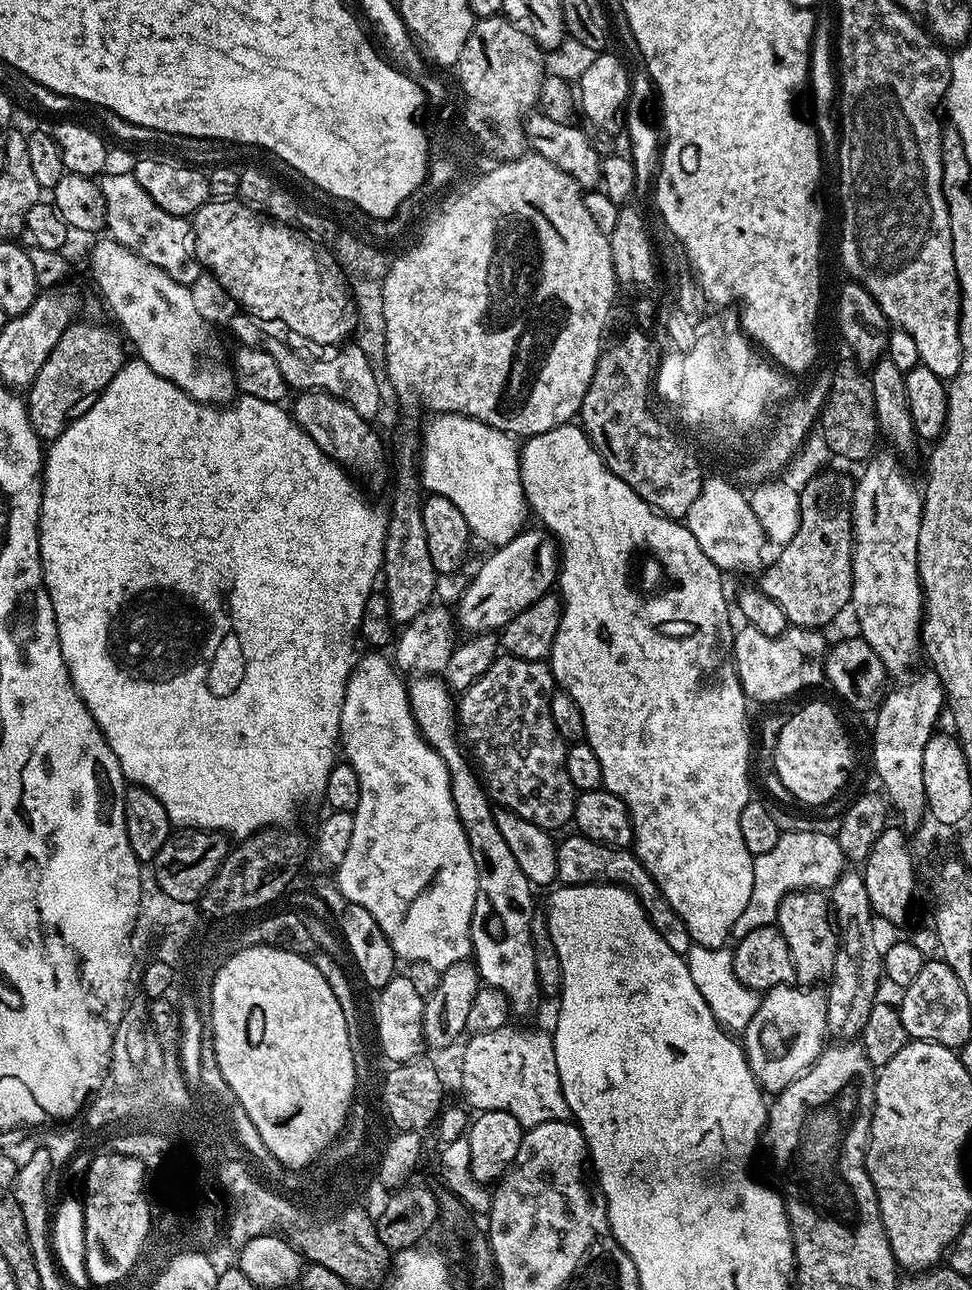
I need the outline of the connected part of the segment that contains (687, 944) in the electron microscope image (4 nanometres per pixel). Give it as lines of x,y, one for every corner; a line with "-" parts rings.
571,835
566,837
564,841
561,839
556,845
557,881
564,886
570,884
616,884
620,888
624,888
639,900
648,914
648,919
658,930
658,934
662,934
666,946
670,946
670,950
674,950
679,956
687,957
688,951
693,946
690,930
686,930
686,922
682,922
682,918
678,918
674,906
670,906
670,902
666,902
666,894
662,894
658,882
654,882
654,878
646,870
646,866
642,866
635,851
602,846
585,836

